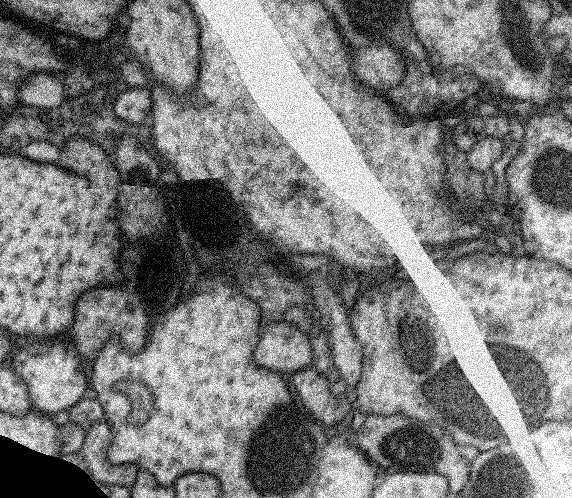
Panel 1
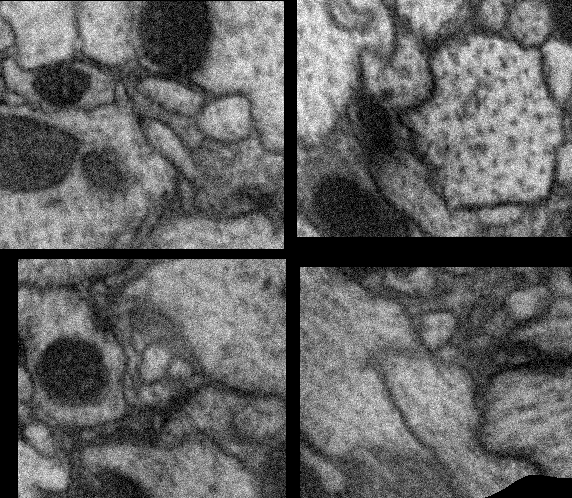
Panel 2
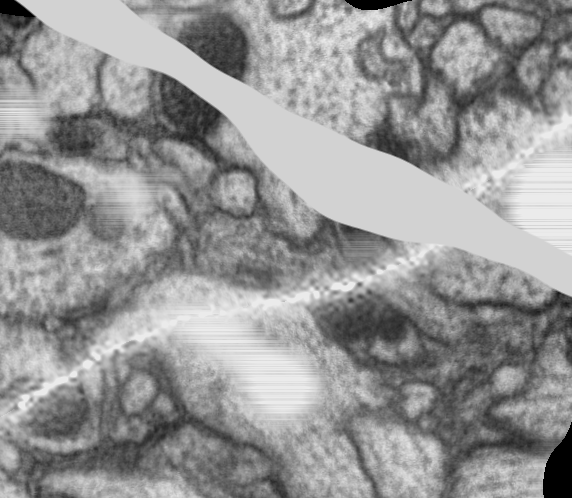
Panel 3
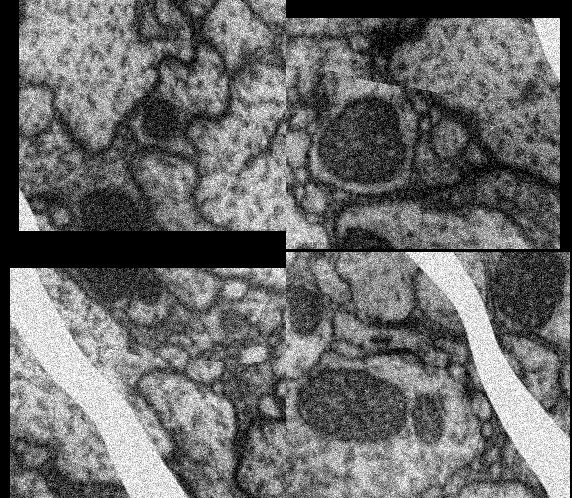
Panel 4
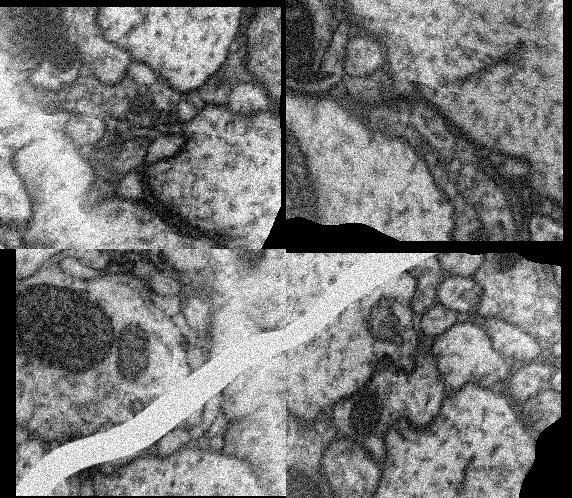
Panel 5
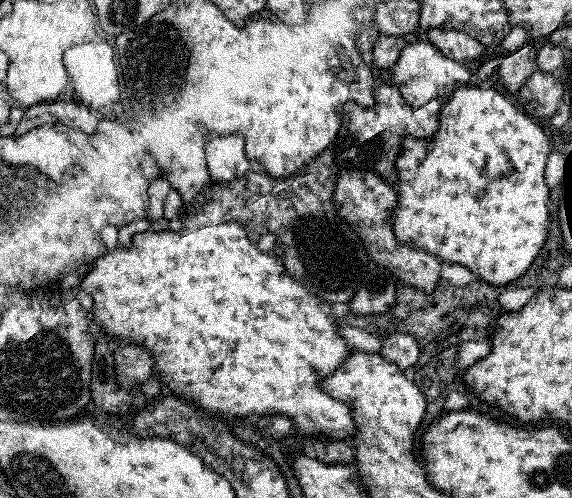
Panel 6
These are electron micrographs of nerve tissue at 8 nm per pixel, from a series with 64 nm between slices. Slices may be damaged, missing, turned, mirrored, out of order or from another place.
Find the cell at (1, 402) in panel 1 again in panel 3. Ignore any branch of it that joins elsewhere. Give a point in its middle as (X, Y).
(508, 28)

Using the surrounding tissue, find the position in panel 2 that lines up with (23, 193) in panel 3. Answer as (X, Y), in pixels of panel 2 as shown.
(17, 149)

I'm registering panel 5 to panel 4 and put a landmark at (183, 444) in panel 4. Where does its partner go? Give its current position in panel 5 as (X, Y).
(42, 224)

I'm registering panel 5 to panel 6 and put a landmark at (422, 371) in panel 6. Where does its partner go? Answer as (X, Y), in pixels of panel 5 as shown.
(98, 149)

